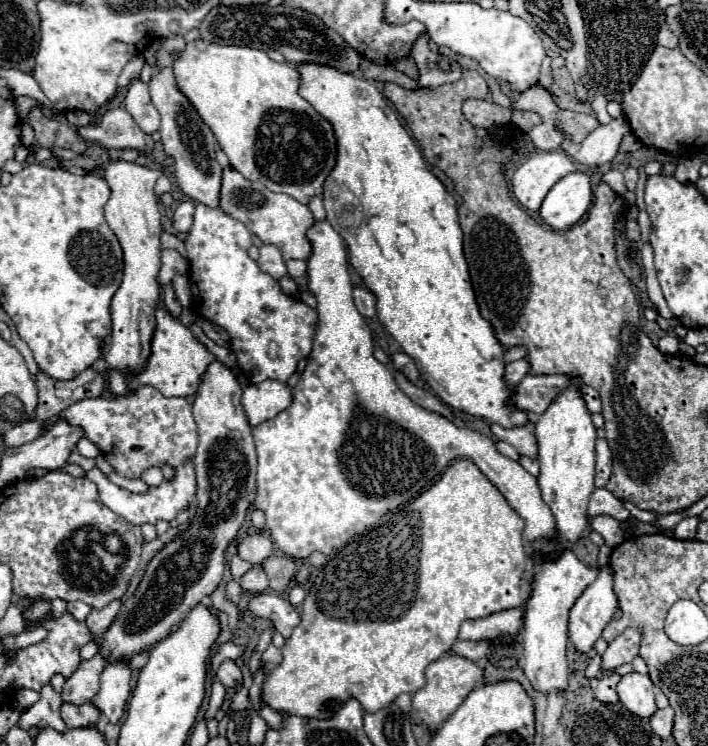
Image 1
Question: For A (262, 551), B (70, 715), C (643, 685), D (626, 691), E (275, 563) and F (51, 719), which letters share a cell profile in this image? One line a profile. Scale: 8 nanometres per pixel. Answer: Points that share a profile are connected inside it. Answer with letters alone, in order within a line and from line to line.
A
B
C D
E
F

